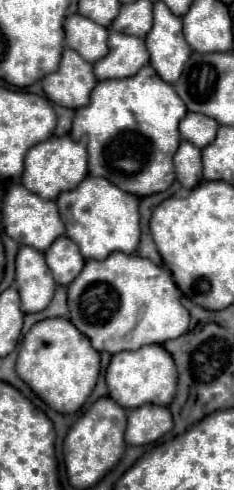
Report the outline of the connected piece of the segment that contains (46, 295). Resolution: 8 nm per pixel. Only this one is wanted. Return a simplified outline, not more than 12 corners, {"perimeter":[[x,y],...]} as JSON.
{"perimeter":[[16,254],[16,288],[24,314],[44,310],[54,296],[44,254]]}

